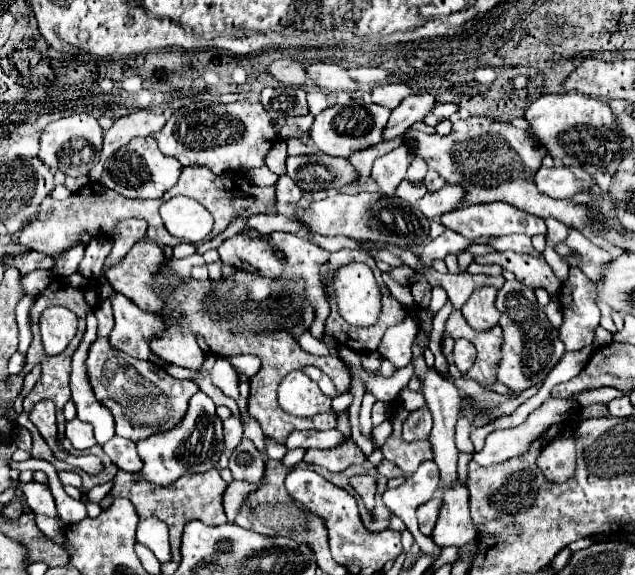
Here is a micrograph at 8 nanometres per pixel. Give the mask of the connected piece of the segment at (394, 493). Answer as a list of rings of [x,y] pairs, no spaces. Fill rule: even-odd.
[[[423,461],[421,467],[413,475],[409,475],[403,485],[395,489],[385,489],[383,503],[389,507],[391,513],[403,519],[403,523],[411,531],[421,551],[439,557],[441,548],[435,545],[430,537],[419,531],[417,517],[415,517],[415,509],[433,497],[437,485],[439,485],[439,469],[435,467],[435,461]]]

